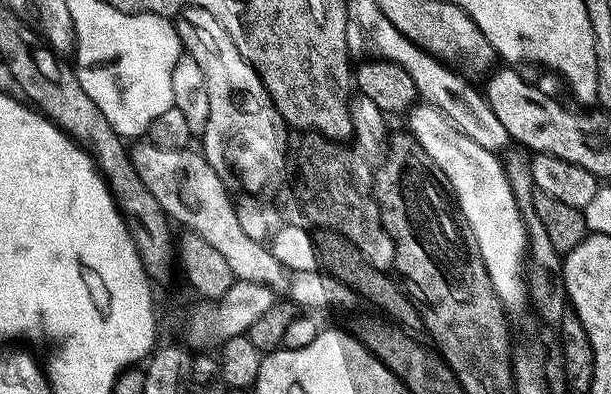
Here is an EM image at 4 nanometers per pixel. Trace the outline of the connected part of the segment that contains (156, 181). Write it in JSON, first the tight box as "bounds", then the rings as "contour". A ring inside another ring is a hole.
{"bounds":[129,141,359,313],"contour":[[[149,141],[135,142],[129,152],[140,181],[144,181],[148,193],[156,197],[167,220],[175,224],[183,223],[181,226],[185,230],[194,231],[204,237],[204,241],[208,241],[208,245],[214,246],[220,252],[220,257],[228,261],[228,269],[232,269],[235,280],[243,279],[256,285],[264,285],[272,289],[281,300],[294,304],[295,308],[309,309],[314,313],[319,313],[325,307],[350,311],[354,306],[359,306],[358,295],[348,289],[344,281],[336,281],[336,277],[321,269],[288,269],[286,265],[280,265],[276,257],[272,257],[269,246],[249,239],[240,229],[234,208],[235,200],[226,192],[227,184],[212,169],[202,153],[197,150],[194,152],[194,149],[160,149]]]}

